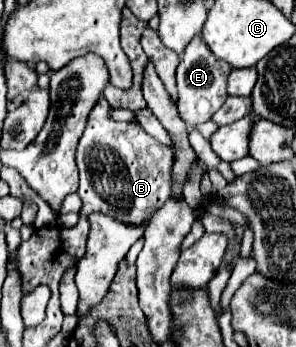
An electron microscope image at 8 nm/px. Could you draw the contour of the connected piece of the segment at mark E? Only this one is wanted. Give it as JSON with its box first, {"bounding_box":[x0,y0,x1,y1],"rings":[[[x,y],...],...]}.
{"bounding_box":[177,38,231,128],"rings":[[[201,38],[191,40],[177,66],[177,106],[181,118],[187,122],[189,128],[195,128],[197,124],[211,120],[211,116],[221,108],[221,104],[227,98],[227,74],[231,66],[227,66],[227,62],[217,60],[211,54],[211,50],[203,44],[205,42],[201,42]]]}

